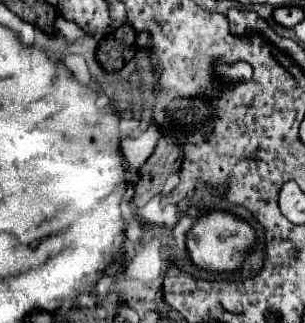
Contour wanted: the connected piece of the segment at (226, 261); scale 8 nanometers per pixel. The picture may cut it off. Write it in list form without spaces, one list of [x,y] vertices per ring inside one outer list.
[[[210,212],[196,216],[192,228],[186,234],[186,248],[192,262],[210,272],[234,272],[242,266],[246,248],[254,246],[254,230],[246,222],[234,218],[232,214]]]

